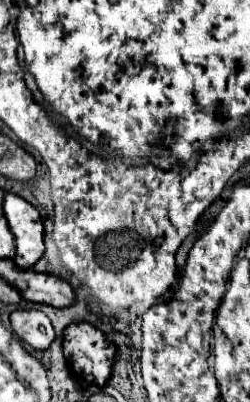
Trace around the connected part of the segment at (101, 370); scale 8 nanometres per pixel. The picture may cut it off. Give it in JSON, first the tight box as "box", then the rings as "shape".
{"box":[64,323,116,385],"shape":[[[72,323],[64,329],[64,357],[76,375],[92,385],[106,385],[112,373],[116,347],[90,323]]]}

